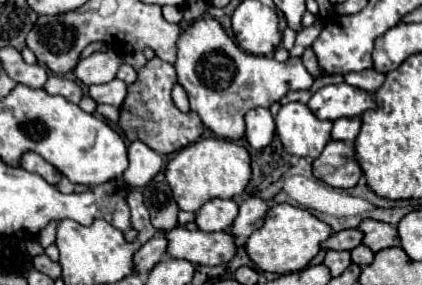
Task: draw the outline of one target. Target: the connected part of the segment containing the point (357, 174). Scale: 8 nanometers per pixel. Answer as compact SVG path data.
M329 140L321 156L313 162L313 176L333 188L353 188L363 176L355 146L341 140Z

